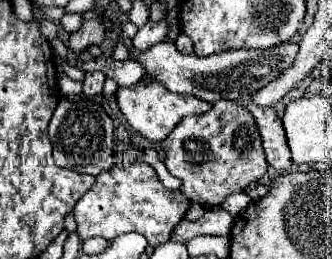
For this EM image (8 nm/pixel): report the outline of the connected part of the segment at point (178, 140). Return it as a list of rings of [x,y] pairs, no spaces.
[[[218,100],[212,110],[202,116],[186,116],[160,146],[168,172],[182,180],[180,192],[190,202],[204,206],[218,206],[226,196],[242,192],[260,180],[268,168],[252,114],[232,100]]]

